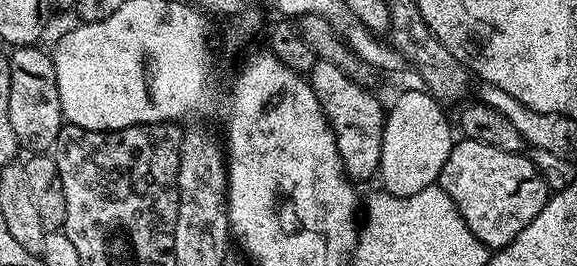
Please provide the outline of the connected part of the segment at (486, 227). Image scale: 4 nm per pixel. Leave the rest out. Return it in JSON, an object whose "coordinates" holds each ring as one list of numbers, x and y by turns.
{"coordinates":[[465,137,459,140,450,148,437,186,452,197,460,217,486,248,506,247,544,209,552,192,529,154,504,153,504,149,492,149,492,145,480,145,480,141]]}

